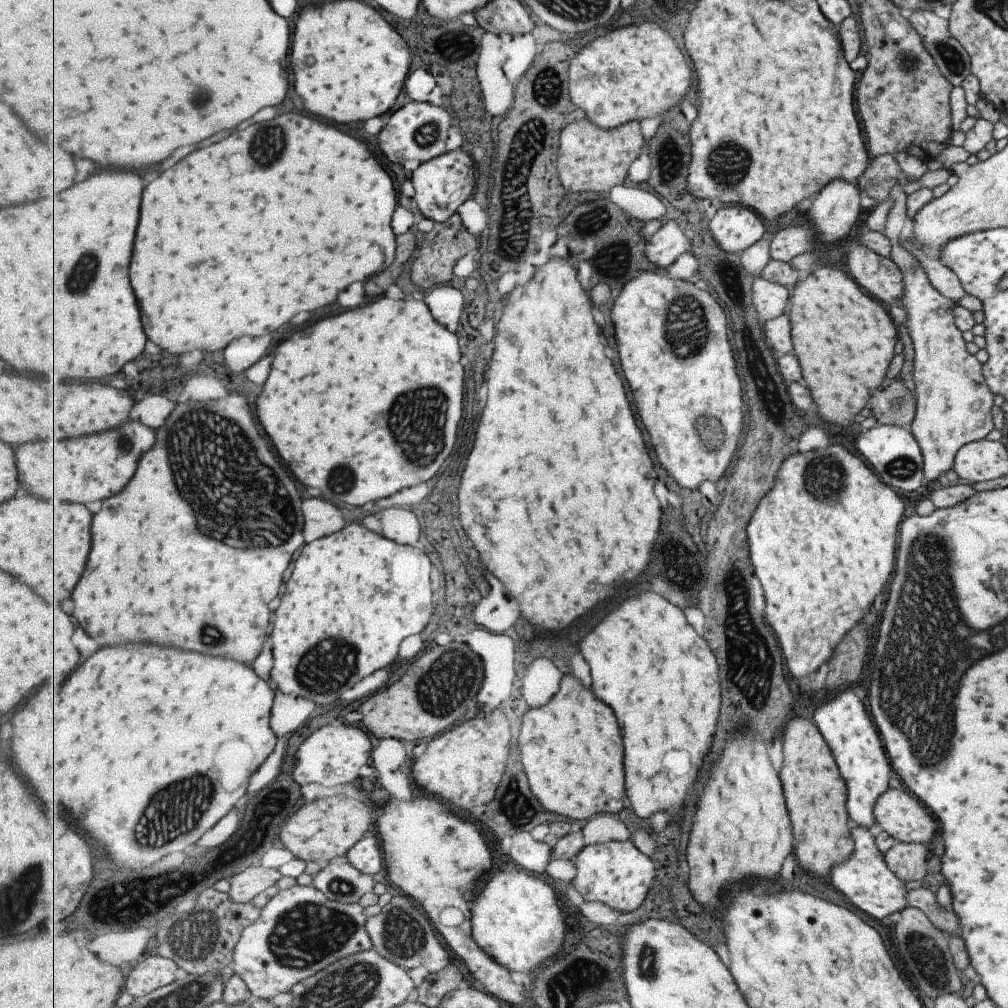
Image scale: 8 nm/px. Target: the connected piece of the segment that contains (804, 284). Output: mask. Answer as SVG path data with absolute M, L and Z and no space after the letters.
M827 266L802 275L791 296L789 316L795 332L794 354L797 354L803 366L803 376L811 388L811 398L817 404L817 414L827 424L847 426L863 410L865 403L872 400L876 394L875 388L881 384L887 372L894 355L893 344L898 338L896 324L889 319L881 303L867 298L867 294L847 274Z

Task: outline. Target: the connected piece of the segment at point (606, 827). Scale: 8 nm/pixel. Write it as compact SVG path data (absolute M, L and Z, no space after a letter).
M601 814L593 818L582 830L586 846L605 844L609 841L629 841L632 833L627 830L627 826L611 814Z

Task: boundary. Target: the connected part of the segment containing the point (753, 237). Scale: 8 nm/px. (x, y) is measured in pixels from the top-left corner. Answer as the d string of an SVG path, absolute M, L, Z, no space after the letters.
M739 205L719 210L710 220L710 229L717 244L732 255L743 254L768 234L763 217Z

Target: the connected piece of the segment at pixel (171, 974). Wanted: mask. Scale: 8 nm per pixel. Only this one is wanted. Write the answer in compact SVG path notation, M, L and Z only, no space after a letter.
M159 954L144 956L143 960L132 968L133 970L126 976L124 987L125 992L132 997L142 997L174 983L183 973L174 960Z

